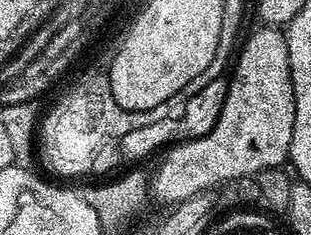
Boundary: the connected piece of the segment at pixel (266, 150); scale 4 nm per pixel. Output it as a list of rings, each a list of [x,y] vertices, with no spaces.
[[[263,25],[258,29],[260,31],[253,32],[247,40],[246,38],[242,40],[234,56],[225,105],[221,109],[221,117],[217,117],[217,125],[213,125],[213,129],[201,137],[187,139],[182,141],[183,143],[176,142],[170,148],[172,151],[160,161],[155,176],[153,174],[150,176],[149,191],[154,202],[156,199],[159,203],[174,205],[194,195],[214,192],[214,187],[222,188],[234,179],[246,175],[256,176],[265,169],[283,167],[288,162],[295,128],[295,90],[289,65],[287,37],[275,25]]]

